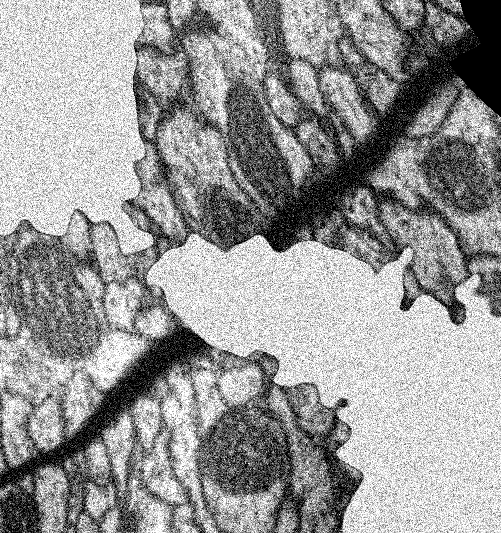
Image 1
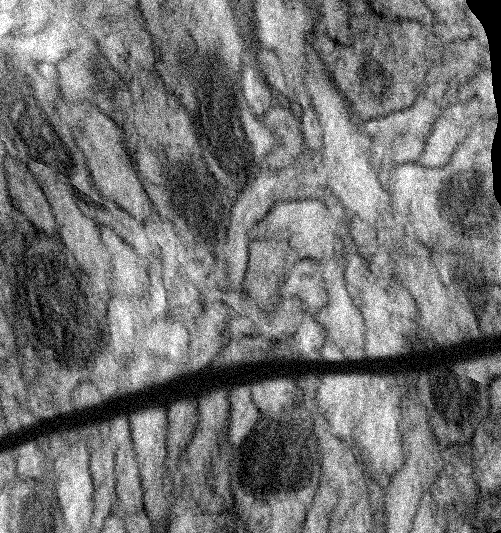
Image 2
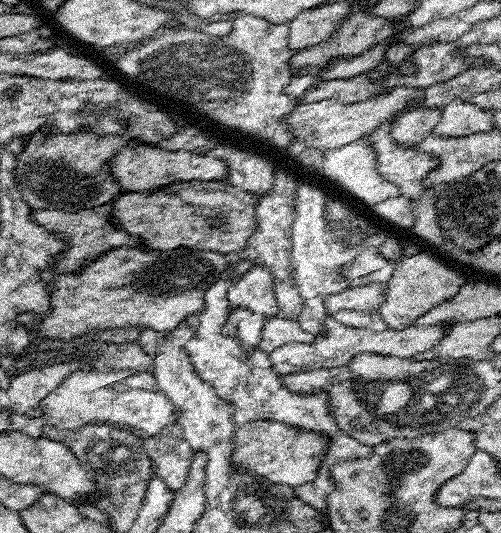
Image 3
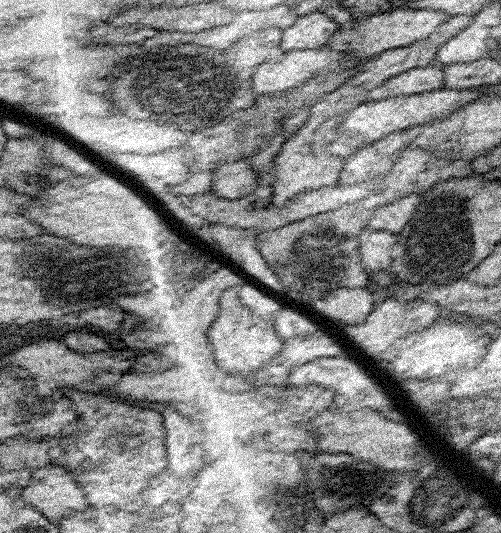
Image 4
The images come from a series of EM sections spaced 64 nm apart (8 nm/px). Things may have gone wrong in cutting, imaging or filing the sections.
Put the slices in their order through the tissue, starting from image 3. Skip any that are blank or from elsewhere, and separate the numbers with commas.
3, 1, 2, 4

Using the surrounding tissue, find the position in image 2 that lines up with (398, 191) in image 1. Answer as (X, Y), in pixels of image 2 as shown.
(410, 224)

